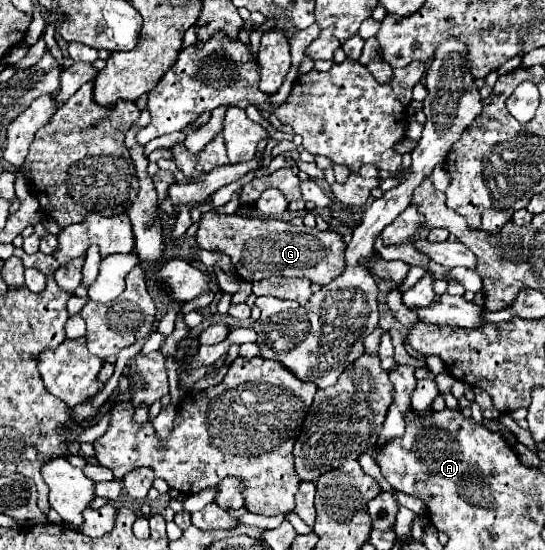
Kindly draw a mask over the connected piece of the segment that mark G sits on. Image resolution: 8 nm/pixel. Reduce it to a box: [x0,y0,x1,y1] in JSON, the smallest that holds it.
[195,211,345,285]

